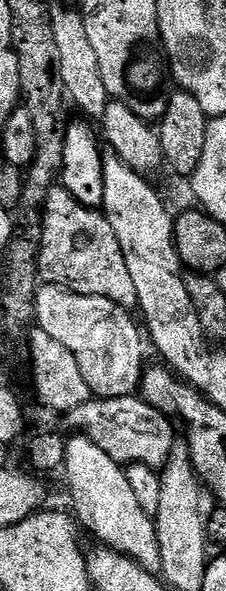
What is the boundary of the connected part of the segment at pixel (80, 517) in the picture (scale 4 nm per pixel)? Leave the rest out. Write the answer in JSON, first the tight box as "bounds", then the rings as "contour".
{"bounds":[62,434,160,573],"contour":[[[76,434],[68,440],[62,472],[68,475],[68,488],[72,491],[71,511],[75,519],[85,529],[88,527],[103,547],[121,552],[148,572],[159,573],[160,547],[155,519],[142,510],[122,465],[114,462],[106,450],[94,446],[89,436]]]}

